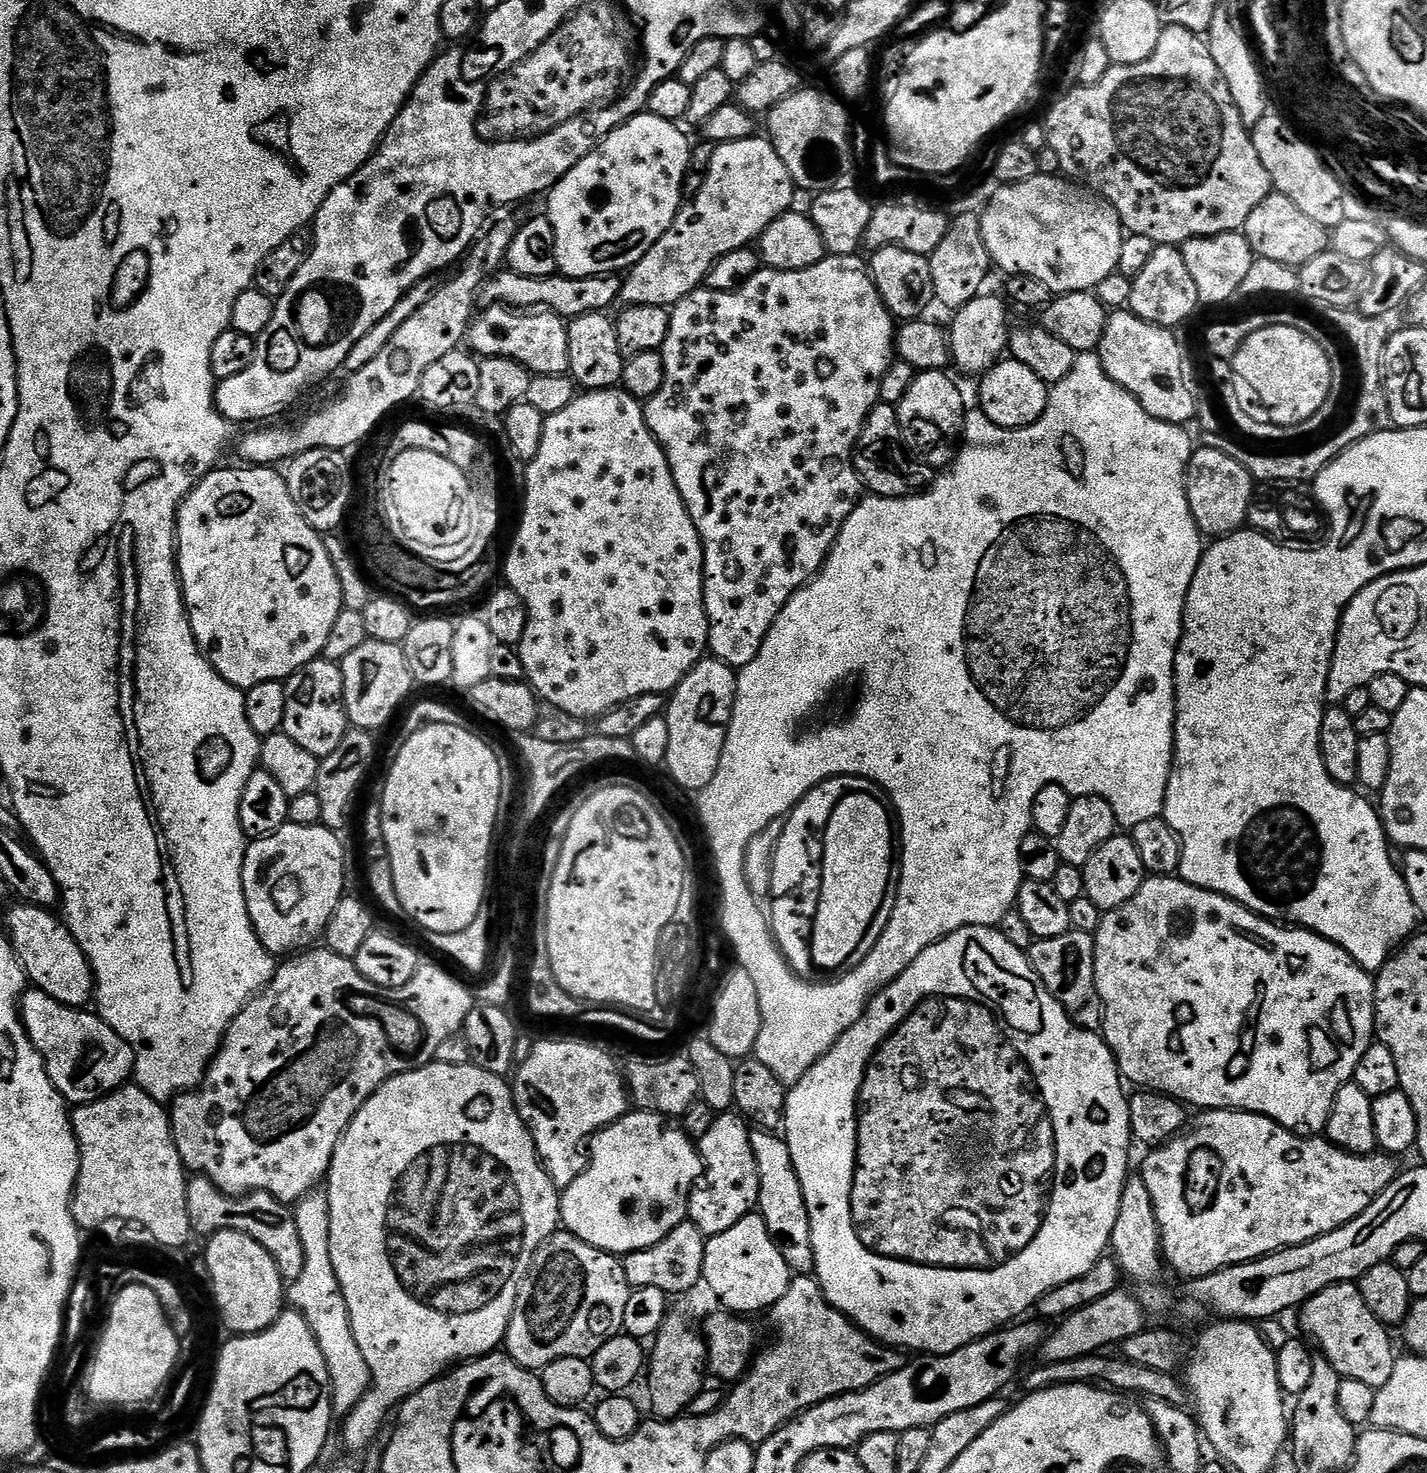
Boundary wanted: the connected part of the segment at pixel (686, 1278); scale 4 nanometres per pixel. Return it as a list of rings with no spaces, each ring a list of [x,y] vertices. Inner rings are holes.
[[[683,1220],[662,1242],[654,1242],[646,1250],[627,1253],[623,1257],[626,1282],[631,1288],[645,1288],[655,1286],[656,1289],[668,1293],[669,1297],[676,1298],[679,1292],[688,1292],[704,1278],[704,1255],[706,1254],[706,1238],[692,1220]]]

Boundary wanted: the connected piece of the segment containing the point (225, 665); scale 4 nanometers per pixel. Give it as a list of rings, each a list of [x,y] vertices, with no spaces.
[[[239,466],[240,468],[217,467],[203,476],[192,487],[192,492],[180,501],[176,514],[176,571],[180,574],[180,588],[184,591],[184,608],[188,612],[188,621],[192,627],[194,638],[202,650],[202,654],[210,662],[210,666],[223,680],[236,688],[247,690],[258,686],[258,682],[278,680],[287,681],[302,666],[317,659],[326,646],[326,638],[330,638],[330,629],[334,626],[338,614],[344,609],[342,586],[338,582],[338,574],[334,570],[334,562],[330,562],[330,554],[326,554],[324,536],[306,522],[306,518],[298,510],[294,498],[290,498],[288,481],[280,476],[272,466]]]

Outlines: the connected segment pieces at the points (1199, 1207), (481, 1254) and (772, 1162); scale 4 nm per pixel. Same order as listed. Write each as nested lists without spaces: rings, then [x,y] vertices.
[[[1217,1108],[1204,1110],[1199,1113],[1196,1121],[1185,1127],[1183,1131],[1172,1137],[1163,1146],[1156,1146],[1144,1160],[1144,1185],[1146,1190],[1152,1192],[1152,1201],[1156,1211],[1156,1221],[1160,1227],[1160,1251],[1165,1265],[1168,1264],[1184,1276],[1185,1281],[1197,1280],[1203,1276],[1214,1274],[1223,1268],[1229,1268],[1235,1264],[1245,1264],[1251,1260],[1260,1260],[1272,1252],[1278,1252],[1282,1248],[1293,1248],[1299,1244],[1310,1242],[1322,1234],[1330,1234],[1336,1228],[1341,1228],[1350,1223],[1358,1214],[1362,1214],[1372,1203],[1389,1188],[1398,1175],[1398,1167],[1391,1155],[1388,1154],[1357,1154],[1347,1152],[1345,1148],[1339,1148],[1327,1138],[1320,1136],[1299,1136],[1297,1132],[1291,1132],[1282,1127],[1278,1122],[1266,1118],[1257,1112],[1241,1112],[1231,1108]]]
[[[433,1062],[386,1081],[364,1103],[362,1110],[358,1110],[344,1131],[334,1150],[332,1165],[326,1177],[326,1191],[330,1202],[330,1262],[334,1262],[334,1274],[338,1274],[338,1282],[346,1298],[354,1342],[358,1342],[358,1350],[362,1350],[362,1358],[366,1358],[366,1366],[372,1375],[370,1400],[384,1408],[395,1409],[432,1380],[445,1375],[453,1366],[495,1353],[499,1349],[496,1347],[505,1343],[510,1318],[514,1314],[514,1302],[530,1270],[530,1262],[536,1251],[562,1224],[561,1193],[540,1162],[530,1130],[516,1109],[516,1099],[512,1096],[509,1081],[471,1062],[462,1066]]]
[[[772,1130],[752,1132],[750,1146],[754,1150],[754,1162],[758,1162],[760,1202],[758,1215],[766,1222],[772,1240],[778,1246],[778,1254],[786,1258],[786,1266],[796,1276],[811,1276],[815,1273],[814,1246],[810,1230],[810,1210],[802,1194],[802,1182],[794,1170],[794,1158],[790,1158],[790,1146],[783,1135]]]

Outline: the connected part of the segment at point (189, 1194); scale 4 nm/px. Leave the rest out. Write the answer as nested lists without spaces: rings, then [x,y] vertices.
[[[193,1175],[186,1190],[186,1214],[190,1214],[190,1226],[197,1237],[210,1238],[219,1232],[241,1232],[254,1238],[254,1242],[258,1242],[258,1246],[262,1246],[266,1254],[274,1258],[280,1276],[285,1282],[296,1280],[306,1266],[306,1254],[302,1254],[302,1238],[298,1234],[293,1209],[282,1201],[275,1200],[269,1192],[249,1192],[246,1196],[228,1196],[222,1190],[218,1190],[218,1186],[214,1186],[210,1178]]]

